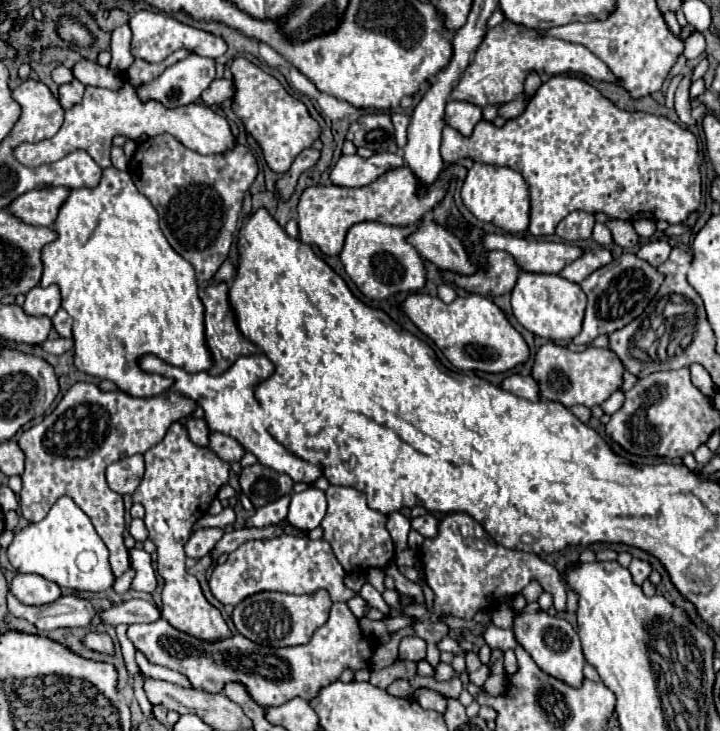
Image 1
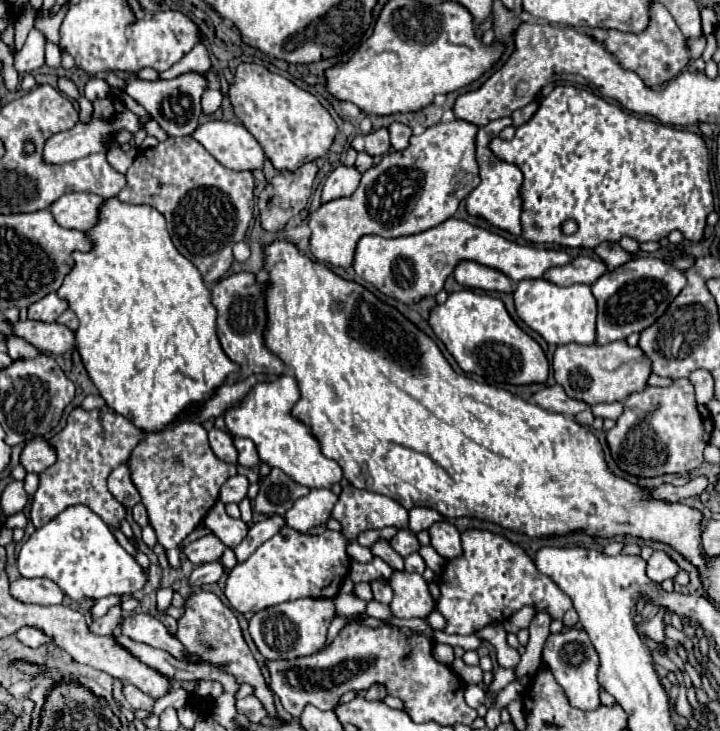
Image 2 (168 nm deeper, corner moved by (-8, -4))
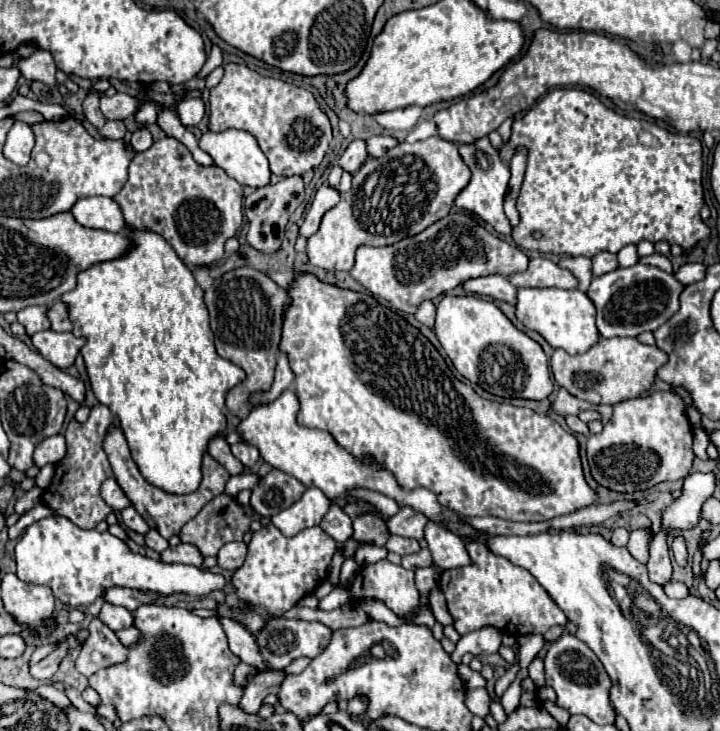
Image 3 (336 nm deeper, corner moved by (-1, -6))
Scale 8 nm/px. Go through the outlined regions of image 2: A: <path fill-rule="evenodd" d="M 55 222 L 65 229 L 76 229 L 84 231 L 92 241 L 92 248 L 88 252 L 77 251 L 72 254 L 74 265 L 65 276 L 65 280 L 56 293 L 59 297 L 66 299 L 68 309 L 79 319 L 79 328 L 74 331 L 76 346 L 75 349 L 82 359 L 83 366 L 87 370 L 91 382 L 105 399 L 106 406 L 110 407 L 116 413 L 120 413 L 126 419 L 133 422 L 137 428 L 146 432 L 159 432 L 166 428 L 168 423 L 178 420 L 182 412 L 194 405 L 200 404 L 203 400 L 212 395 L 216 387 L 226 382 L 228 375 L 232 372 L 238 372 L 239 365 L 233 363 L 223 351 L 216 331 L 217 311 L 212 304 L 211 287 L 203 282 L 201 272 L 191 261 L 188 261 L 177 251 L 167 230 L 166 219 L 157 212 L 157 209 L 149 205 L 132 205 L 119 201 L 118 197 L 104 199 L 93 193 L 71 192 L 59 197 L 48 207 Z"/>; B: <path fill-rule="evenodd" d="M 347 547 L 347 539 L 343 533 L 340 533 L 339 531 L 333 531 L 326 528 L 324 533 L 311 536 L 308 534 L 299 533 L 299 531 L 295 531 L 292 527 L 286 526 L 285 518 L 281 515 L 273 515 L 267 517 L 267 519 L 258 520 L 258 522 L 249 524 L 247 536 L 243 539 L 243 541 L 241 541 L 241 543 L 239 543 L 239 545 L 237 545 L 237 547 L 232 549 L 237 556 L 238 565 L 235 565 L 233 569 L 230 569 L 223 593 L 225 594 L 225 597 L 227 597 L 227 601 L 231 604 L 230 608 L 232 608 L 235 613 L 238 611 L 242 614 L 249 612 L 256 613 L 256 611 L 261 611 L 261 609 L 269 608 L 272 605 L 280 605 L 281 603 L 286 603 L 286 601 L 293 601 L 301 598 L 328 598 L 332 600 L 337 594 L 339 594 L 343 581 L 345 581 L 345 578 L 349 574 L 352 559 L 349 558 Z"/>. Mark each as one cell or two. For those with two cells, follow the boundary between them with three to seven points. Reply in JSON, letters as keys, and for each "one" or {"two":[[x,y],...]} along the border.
{"A":{"two":[[104,200],[98,209],[96,223],[84,231]]},"B":{"two":[[286,526],[283,526],[248,557],[238,563]]}}

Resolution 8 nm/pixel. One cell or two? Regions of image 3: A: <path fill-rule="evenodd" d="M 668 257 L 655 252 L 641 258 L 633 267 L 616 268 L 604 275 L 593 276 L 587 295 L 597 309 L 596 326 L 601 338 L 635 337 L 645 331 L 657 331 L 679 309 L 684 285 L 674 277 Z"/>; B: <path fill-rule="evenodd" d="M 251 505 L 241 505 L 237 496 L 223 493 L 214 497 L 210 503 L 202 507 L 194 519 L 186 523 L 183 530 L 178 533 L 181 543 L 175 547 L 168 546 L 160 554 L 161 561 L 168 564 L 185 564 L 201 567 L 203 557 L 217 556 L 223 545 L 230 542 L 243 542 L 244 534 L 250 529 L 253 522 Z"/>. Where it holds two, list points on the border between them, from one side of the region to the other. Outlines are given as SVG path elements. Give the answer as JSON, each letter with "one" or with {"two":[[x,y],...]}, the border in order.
{"A":{"two":[[639,261],[658,266],[673,275]]},"B":{"two":[[181,542],[192,544],[203,556]]}}

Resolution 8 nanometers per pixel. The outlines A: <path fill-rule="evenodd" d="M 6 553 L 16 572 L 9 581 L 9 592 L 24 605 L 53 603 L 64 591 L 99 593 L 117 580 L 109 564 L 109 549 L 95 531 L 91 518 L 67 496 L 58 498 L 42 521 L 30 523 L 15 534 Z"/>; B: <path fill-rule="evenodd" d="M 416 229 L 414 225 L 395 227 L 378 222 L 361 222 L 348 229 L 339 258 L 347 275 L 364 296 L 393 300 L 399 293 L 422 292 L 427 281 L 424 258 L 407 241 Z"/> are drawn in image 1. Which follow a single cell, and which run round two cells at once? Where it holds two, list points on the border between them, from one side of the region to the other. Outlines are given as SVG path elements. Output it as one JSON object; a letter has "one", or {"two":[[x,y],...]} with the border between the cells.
{"A":{"two":[[16,574],[40,574],[52,580],[63,591]]},"B":"one"}

